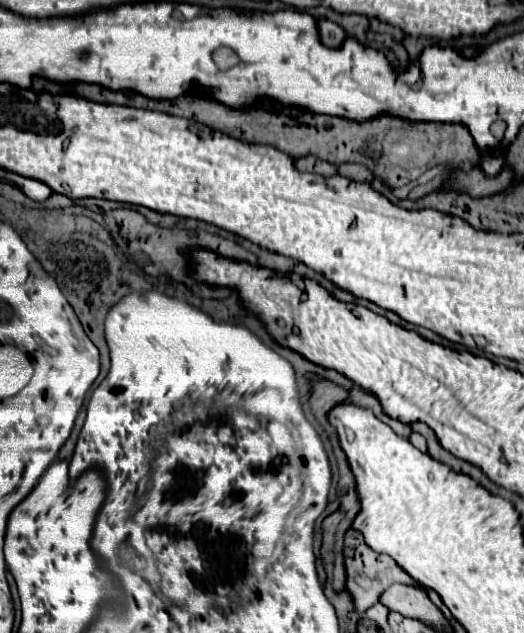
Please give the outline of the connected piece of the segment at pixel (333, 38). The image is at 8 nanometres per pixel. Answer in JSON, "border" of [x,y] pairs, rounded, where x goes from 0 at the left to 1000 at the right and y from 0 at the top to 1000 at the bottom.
{"border":[[[609,30],[609,58],[624,74],[647,74],[662,55],[651,39],[628,30]]]}

